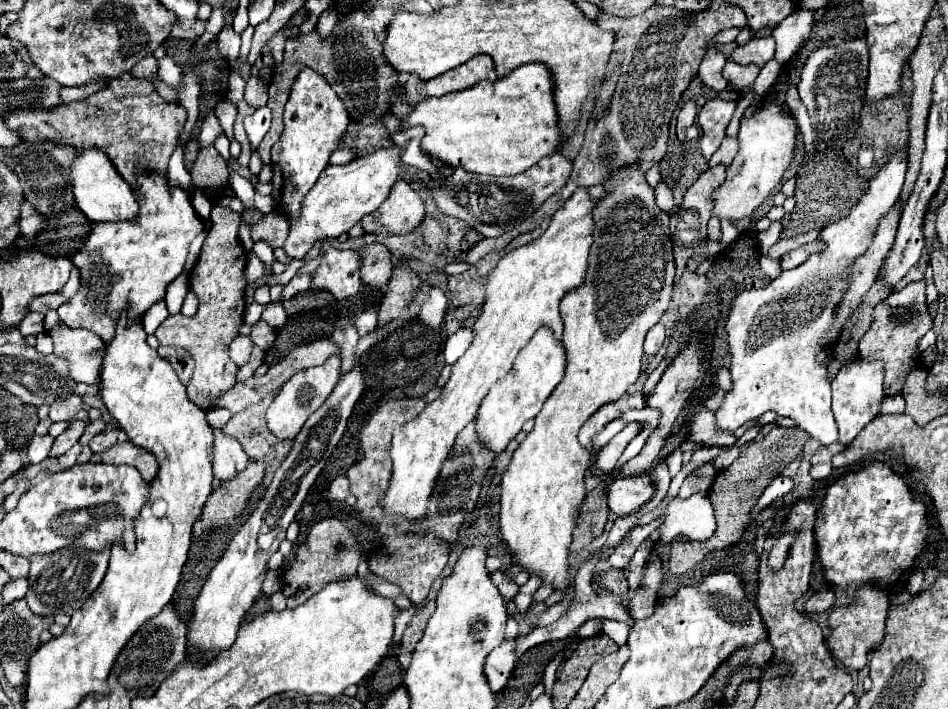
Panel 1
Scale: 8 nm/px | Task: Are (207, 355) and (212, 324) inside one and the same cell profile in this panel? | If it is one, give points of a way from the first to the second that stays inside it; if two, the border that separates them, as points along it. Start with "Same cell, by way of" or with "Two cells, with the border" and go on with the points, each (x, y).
Same cell, by way of (207, 340)

